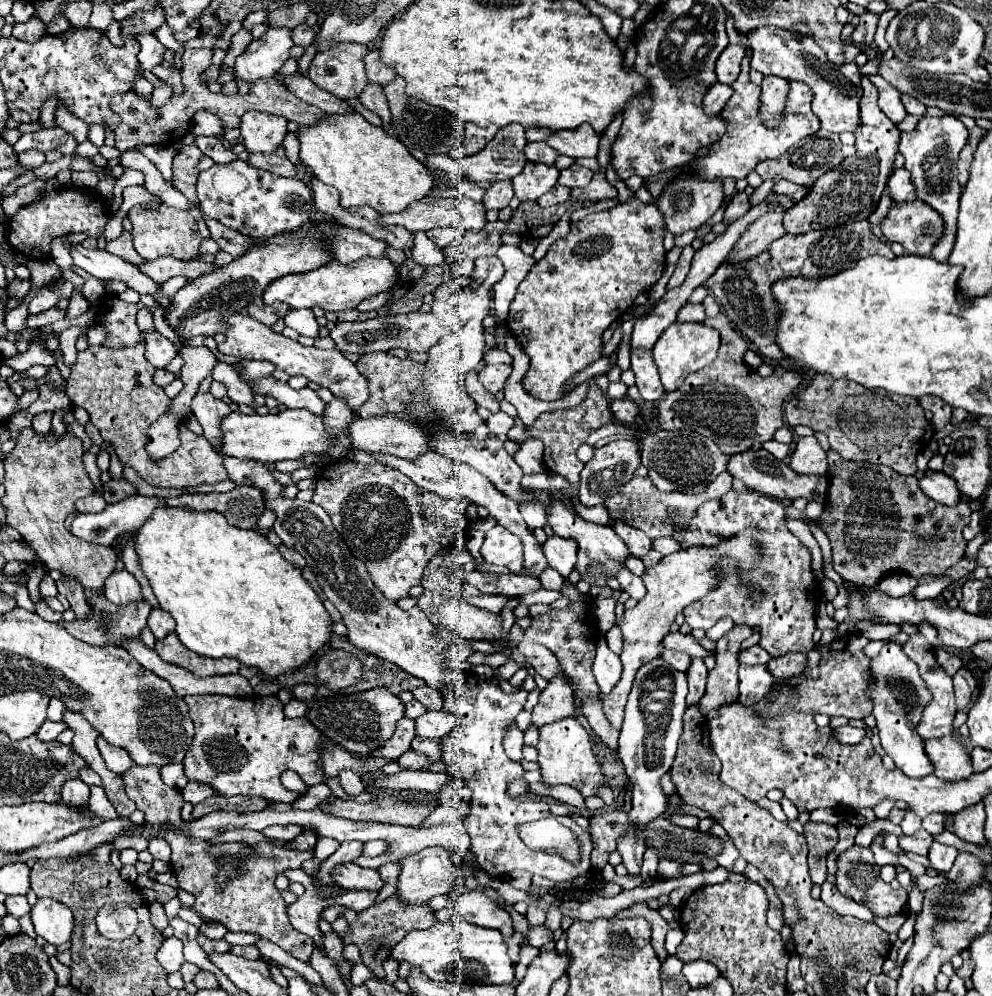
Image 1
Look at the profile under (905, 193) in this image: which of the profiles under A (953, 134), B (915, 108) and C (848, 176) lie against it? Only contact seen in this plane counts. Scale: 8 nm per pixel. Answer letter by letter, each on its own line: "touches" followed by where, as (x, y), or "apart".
A: touches (911, 181)
B: apart
C: touches (889, 178)

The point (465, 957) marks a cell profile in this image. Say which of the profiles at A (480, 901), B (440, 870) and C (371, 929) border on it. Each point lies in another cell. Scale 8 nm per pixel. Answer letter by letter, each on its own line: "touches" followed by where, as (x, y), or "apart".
A: touches (488, 928)
B: apart
C: touches (408, 933)

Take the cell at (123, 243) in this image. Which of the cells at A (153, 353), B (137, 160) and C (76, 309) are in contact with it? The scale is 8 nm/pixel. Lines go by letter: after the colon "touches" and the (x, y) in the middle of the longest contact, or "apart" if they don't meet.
A: apart
B: apart
C: apart

